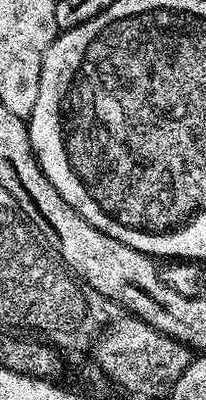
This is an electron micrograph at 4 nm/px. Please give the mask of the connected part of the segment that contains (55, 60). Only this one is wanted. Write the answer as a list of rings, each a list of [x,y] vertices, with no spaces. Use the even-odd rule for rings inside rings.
[[[76,24],[63,29],[56,37],[54,43],[49,45],[42,53],[41,72],[39,76],[39,88],[44,89],[44,96],[37,93],[34,103],[29,107],[28,138],[27,143],[33,148],[38,165],[43,171],[53,188],[60,189],[60,164],[68,164],[69,147],[65,142],[60,141],[60,108],[62,97],[62,64],[79,64],[82,62],[80,54],[80,36],[83,32]]]

